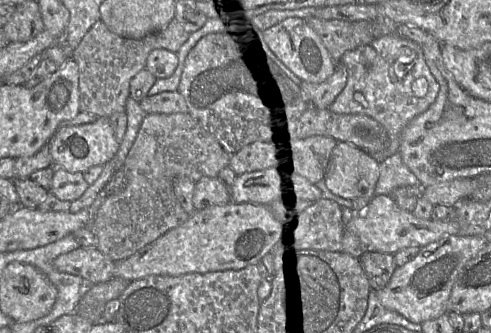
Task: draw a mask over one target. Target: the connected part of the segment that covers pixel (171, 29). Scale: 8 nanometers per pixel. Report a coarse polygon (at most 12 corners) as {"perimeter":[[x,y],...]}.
{"perimeter":[[175,18],[140,39],[97,21],[71,52],[80,112],[125,111],[154,49],[177,53]]}

